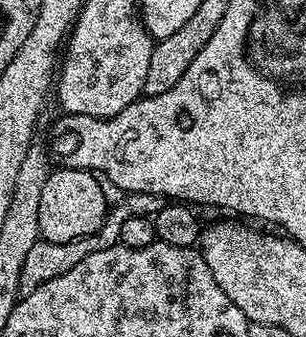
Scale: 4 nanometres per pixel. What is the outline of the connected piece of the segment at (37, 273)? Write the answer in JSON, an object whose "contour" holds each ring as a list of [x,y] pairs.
{"contour":[[[126,194],[124,200],[126,202],[119,201],[114,204],[119,204],[119,206],[111,205],[109,207],[104,224],[100,224],[100,228],[95,234],[89,234],[80,240],[68,240],[68,244],[56,244],[45,240],[39,240],[36,244],[32,244],[20,271],[19,298],[32,296],[32,292],[36,292],[36,288],[40,288],[40,284],[48,284],[48,280],[56,280],[56,276],[64,276],[64,272],[76,268],[76,264],[80,264],[80,260],[86,259],[87,256],[92,256],[92,252],[100,252],[109,246],[119,245],[120,228],[129,218],[132,216],[149,218],[156,212],[160,212],[160,208],[164,208],[167,203],[167,199],[155,194]]]}

